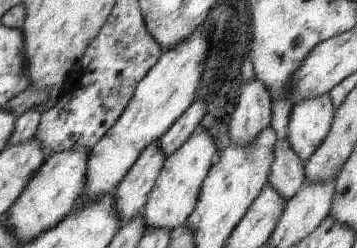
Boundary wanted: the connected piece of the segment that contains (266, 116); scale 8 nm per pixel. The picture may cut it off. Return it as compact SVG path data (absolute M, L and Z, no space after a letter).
M254 79L252 82L243 83L241 86L242 94L240 94L240 98L238 98L238 104L235 107L235 111L233 112L229 124L229 136L232 145L245 147L248 146L249 143L254 142L256 137L265 129L271 126L271 118L272 118L272 96L270 94L270 90L265 86L262 81L258 79Z

